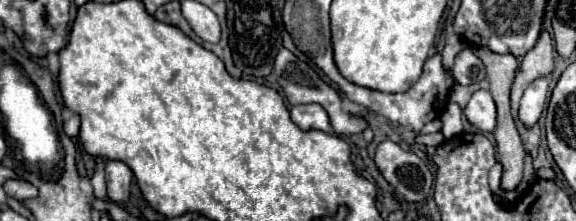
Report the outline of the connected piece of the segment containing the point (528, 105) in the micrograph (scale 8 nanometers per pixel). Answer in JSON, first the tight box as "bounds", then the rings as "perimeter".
{"bounds":[518,79,548,129],"perimeter":[[[536,79],[532,85],[526,87],[522,99],[520,99],[520,109],[518,109],[518,119],[520,123],[530,129],[538,123],[542,111],[544,111],[544,105],[546,105],[546,99],[548,99],[548,79]]]}

